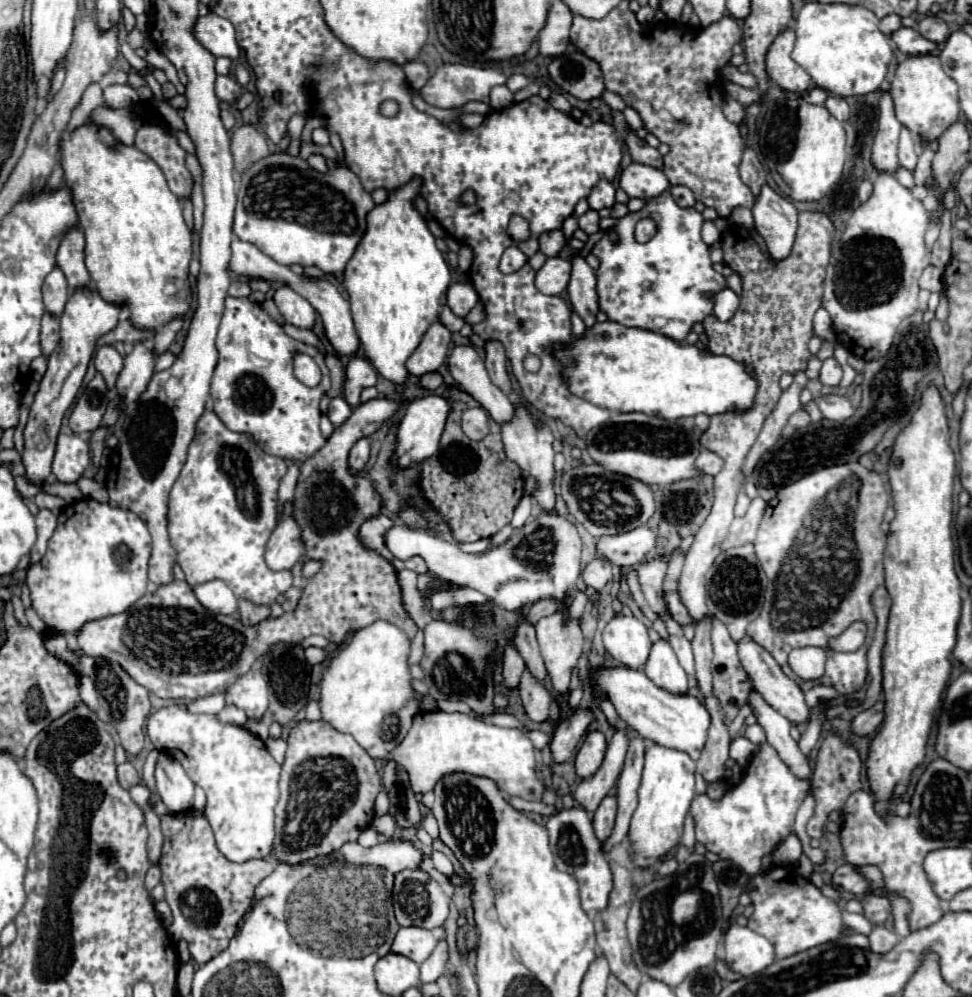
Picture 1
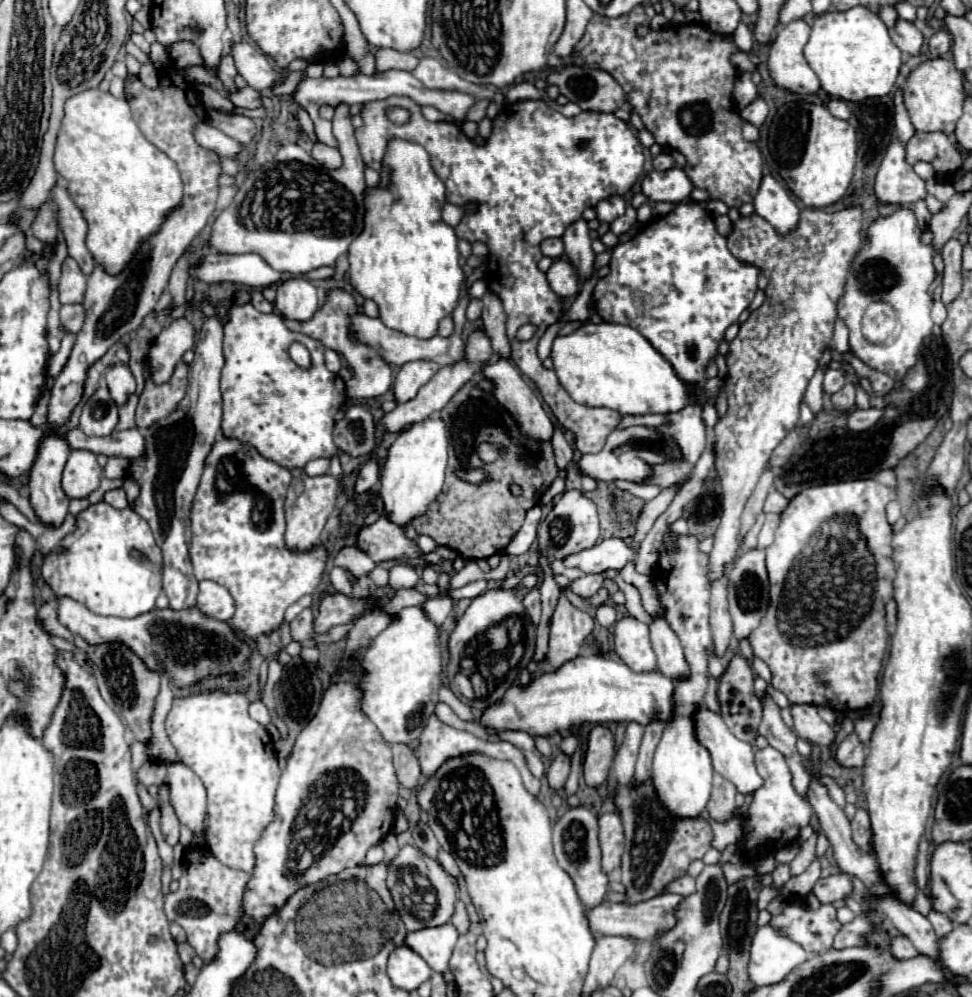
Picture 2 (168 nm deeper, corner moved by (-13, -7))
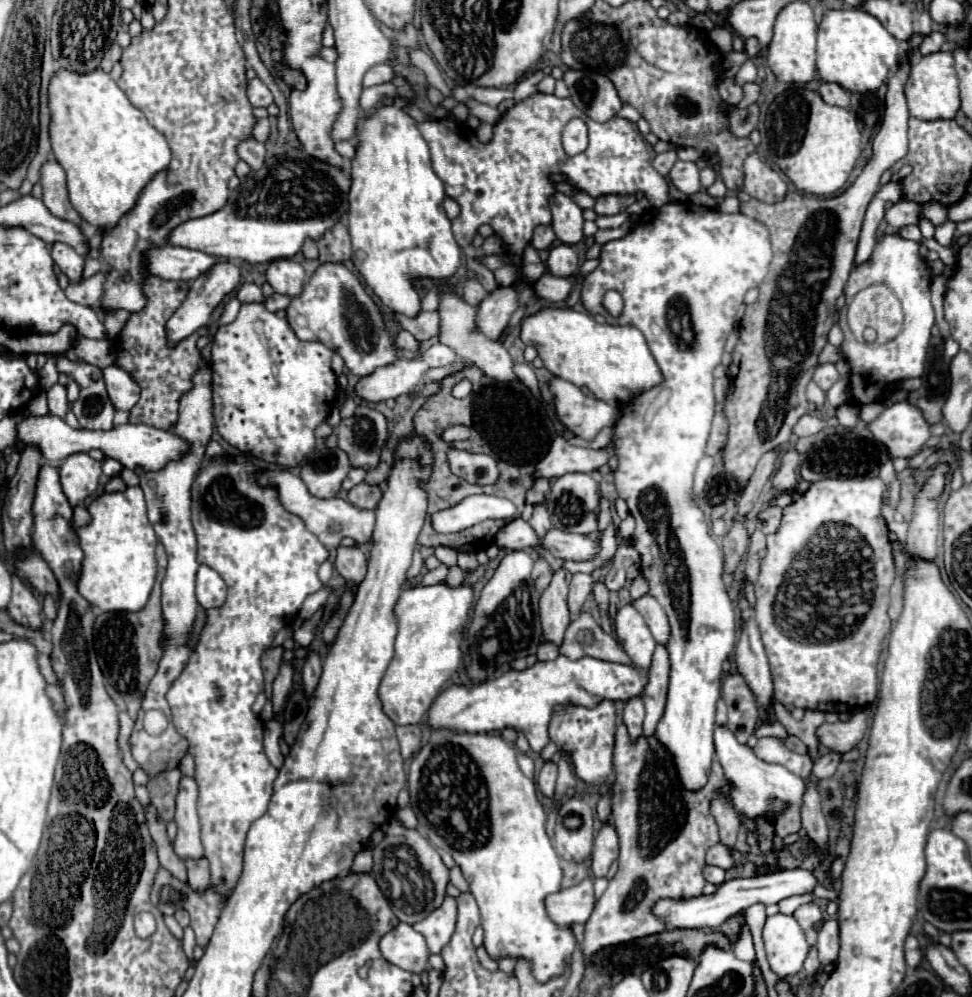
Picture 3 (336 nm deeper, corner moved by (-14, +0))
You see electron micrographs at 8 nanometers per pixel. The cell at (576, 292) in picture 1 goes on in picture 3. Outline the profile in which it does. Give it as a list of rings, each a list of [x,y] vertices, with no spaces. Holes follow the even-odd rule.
[[[555,192],[549,198],[551,208],[551,228],[555,236],[565,244],[577,244],[583,238],[583,214],[581,208],[563,192]]]

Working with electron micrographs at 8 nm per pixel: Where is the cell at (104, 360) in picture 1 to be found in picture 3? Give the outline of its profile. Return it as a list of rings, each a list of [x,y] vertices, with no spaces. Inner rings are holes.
[[[119,366],[103,368],[103,380],[107,386],[109,400],[113,402],[115,410],[129,412],[139,400],[139,386],[131,378],[131,374]]]

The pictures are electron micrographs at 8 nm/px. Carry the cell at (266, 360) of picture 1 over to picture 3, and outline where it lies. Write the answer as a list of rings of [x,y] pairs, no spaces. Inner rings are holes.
[[[243,304],[241,310],[239,310],[239,316],[227,324],[227,326],[221,326],[215,334],[215,340],[213,340],[213,346],[211,346],[211,372],[213,372],[213,416],[215,416],[215,428],[217,432],[221,434],[221,438],[225,442],[229,442],[233,448],[237,448],[239,452],[255,458],[255,460],[261,460],[265,464],[271,464],[271,466],[283,466],[283,468],[293,468],[297,466],[309,452],[311,448],[315,448],[315,428],[327,420],[329,412],[335,408],[335,402],[337,402],[337,376],[333,374],[331,370],[331,356],[333,356],[333,350],[327,348],[325,344],[321,342],[301,342],[289,328],[289,324],[275,316],[273,312],[269,312],[263,304]]]

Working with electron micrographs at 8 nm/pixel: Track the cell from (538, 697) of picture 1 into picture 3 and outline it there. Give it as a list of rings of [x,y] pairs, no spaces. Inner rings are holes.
[[[535,504],[533,506],[533,516],[529,520],[529,524],[535,528],[535,532],[543,534],[547,532],[547,528],[551,528],[551,520],[549,520],[549,512],[543,504]]]

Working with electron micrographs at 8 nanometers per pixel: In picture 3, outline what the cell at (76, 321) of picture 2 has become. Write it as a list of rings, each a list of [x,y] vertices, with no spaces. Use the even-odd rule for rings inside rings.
[[[97,272],[91,278],[83,278],[81,282],[73,282],[69,284],[69,288],[65,290],[67,298],[77,302],[77,304],[85,304],[85,306],[95,306],[101,302],[103,296],[103,284],[107,280],[107,272]]]

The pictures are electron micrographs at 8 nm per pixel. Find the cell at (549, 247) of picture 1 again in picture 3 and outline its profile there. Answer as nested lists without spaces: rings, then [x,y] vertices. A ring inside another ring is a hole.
[[[537,226],[533,230],[533,238],[531,238],[531,246],[535,250],[545,250],[551,246],[551,242],[555,240],[555,232],[551,226]]]

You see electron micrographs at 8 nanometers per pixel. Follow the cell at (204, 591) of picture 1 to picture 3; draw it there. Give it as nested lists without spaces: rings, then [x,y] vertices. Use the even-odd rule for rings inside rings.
[[[199,566],[197,580],[195,580],[195,592],[197,602],[203,608],[217,608],[225,602],[227,586],[223,584],[223,578],[209,566]]]

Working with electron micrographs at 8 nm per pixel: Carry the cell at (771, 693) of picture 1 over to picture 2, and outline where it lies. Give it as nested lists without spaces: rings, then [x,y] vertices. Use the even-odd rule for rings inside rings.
[[[792,703],[790,711],[792,711],[792,719],[794,719],[792,729],[798,737],[802,737],[810,743],[816,743],[816,745],[830,745],[836,739],[836,731],[826,721],[820,719],[814,705]]]

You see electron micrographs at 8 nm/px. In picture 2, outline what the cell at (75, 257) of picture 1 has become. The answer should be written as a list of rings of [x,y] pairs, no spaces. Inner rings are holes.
[[[62,185],[54,187],[52,199],[56,201],[56,207],[58,207],[56,221],[58,221],[58,227],[64,231],[64,237],[68,243],[68,255],[80,265],[84,275],[90,275],[94,271],[94,259],[86,249],[86,233],[88,233],[86,219],[82,217],[80,209],[74,205],[72,197]]]

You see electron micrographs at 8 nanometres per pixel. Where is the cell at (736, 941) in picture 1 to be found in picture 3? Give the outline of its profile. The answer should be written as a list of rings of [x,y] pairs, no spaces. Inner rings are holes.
[[[769,916],[763,928],[763,940],[769,966],[779,978],[793,976],[803,968],[809,944],[793,916]]]

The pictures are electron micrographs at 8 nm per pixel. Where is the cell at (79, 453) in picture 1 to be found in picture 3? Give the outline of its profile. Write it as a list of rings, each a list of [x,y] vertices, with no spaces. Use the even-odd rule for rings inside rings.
[[[71,454],[59,468],[61,486],[71,506],[81,504],[91,496],[101,480],[101,462],[93,460],[89,454]],[[63,468],[63,474],[61,474]]]

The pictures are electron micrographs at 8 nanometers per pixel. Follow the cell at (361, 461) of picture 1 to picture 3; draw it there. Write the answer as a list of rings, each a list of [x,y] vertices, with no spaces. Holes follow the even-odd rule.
[[[353,468],[351,472],[349,472],[349,476],[343,480],[343,490],[351,490],[353,486],[357,486],[359,482],[363,482],[365,480],[365,470],[361,470],[361,468]]]

